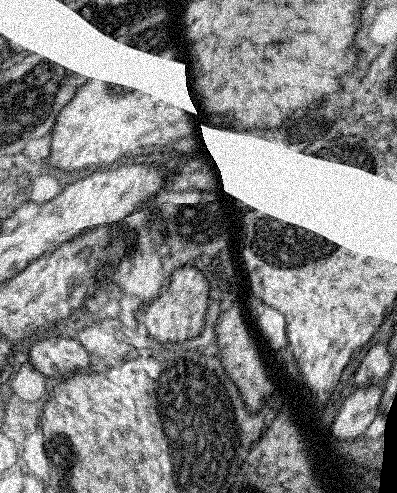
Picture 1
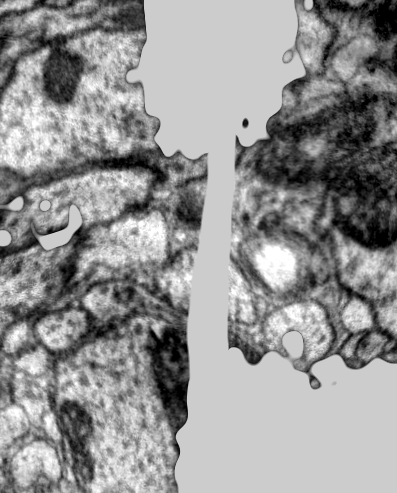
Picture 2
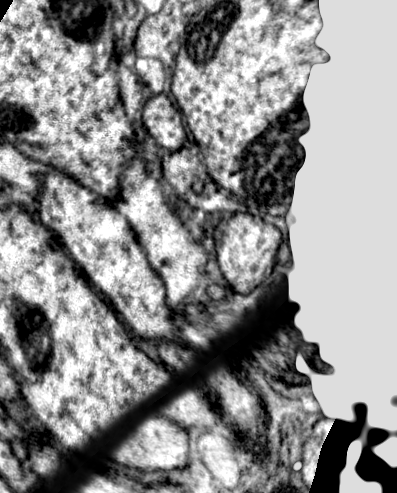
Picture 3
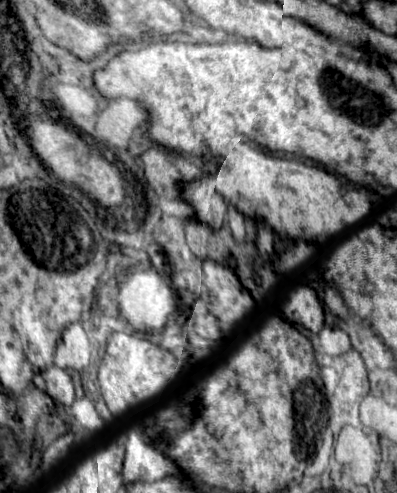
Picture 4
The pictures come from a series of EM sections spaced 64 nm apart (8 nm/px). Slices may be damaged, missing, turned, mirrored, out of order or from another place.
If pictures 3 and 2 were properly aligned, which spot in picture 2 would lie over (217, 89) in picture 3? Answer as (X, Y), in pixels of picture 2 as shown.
(103, 398)

